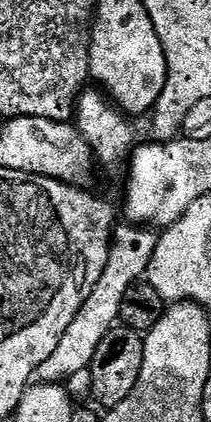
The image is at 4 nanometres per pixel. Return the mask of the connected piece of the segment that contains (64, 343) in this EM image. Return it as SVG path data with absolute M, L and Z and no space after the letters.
M119 222L115 225L115 231L111 238L109 250L109 262L105 262L105 274L93 286L93 294L85 298L85 306L77 310L73 322L69 322L69 330L61 334L61 342L57 342L57 350L37 366L34 379L40 384L54 384L66 382L77 370L85 370L91 367L93 354L97 354L97 346L101 346L101 338L116 327L121 310L121 298L125 298L125 290L133 286L135 280L144 275L143 272L151 264L151 255L159 248L159 240L156 233L150 227Z

